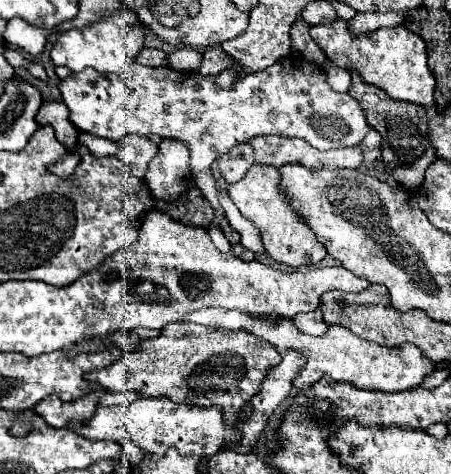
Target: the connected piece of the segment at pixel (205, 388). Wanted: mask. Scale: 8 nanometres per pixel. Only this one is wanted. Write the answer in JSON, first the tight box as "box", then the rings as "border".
{"box":[31,323,281,427],"border":[[[167,323],[157,339],[145,341],[147,347],[135,355],[111,363],[105,369],[97,369],[85,375],[87,381],[97,383],[101,391],[91,391],[85,397],[63,403],[57,395],[43,399],[31,411],[43,417],[49,427],[67,427],[69,423],[85,425],[95,409],[111,405],[129,405],[145,397],[165,397],[173,403],[211,407],[219,405],[223,421],[233,427],[243,417],[243,407],[259,393],[263,379],[269,371],[281,363],[281,355],[263,339],[247,331],[227,331],[217,327],[205,327],[195,323]]]}

